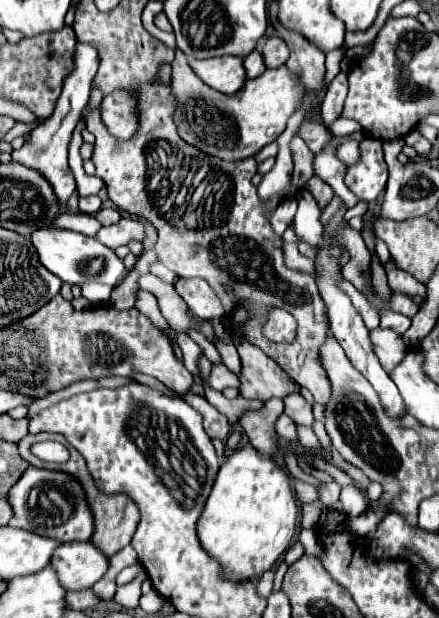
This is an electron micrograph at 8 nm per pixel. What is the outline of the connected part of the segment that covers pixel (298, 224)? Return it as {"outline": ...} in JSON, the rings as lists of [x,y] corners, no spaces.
{"outline":[[[300,189],[296,199],[298,199],[298,211],[294,217],[294,231],[298,243],[308,243],[312,247],[318,247],[322,241],[322,223],[320,223],[318,205],[308,189]]]}

